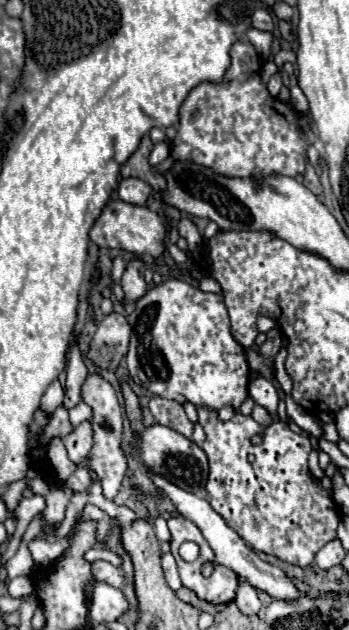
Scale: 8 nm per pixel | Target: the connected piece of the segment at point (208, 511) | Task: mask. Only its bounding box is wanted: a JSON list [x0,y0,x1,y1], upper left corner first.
[148,472,306,602]

